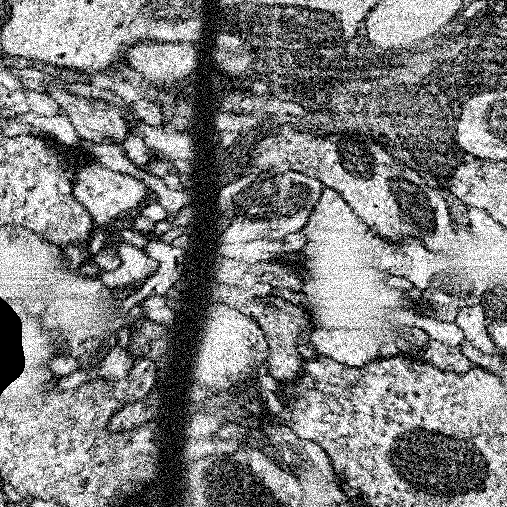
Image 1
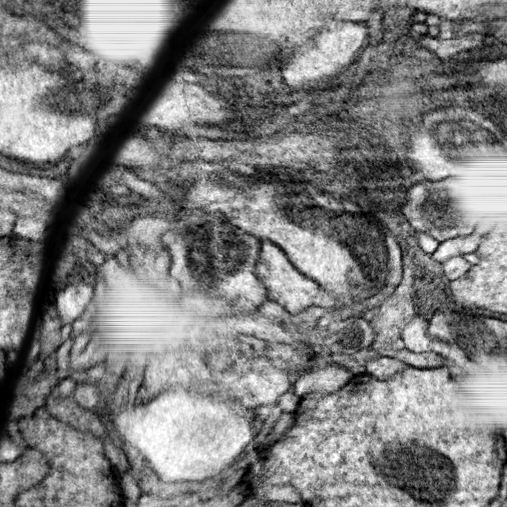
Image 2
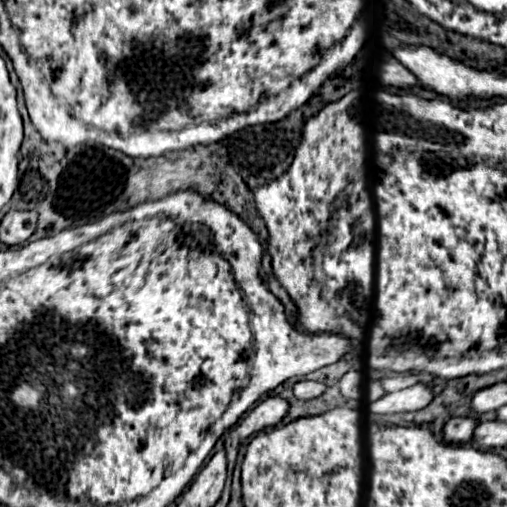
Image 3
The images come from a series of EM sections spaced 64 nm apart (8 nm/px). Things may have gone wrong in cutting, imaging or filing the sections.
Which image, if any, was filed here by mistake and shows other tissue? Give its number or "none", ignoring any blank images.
3

